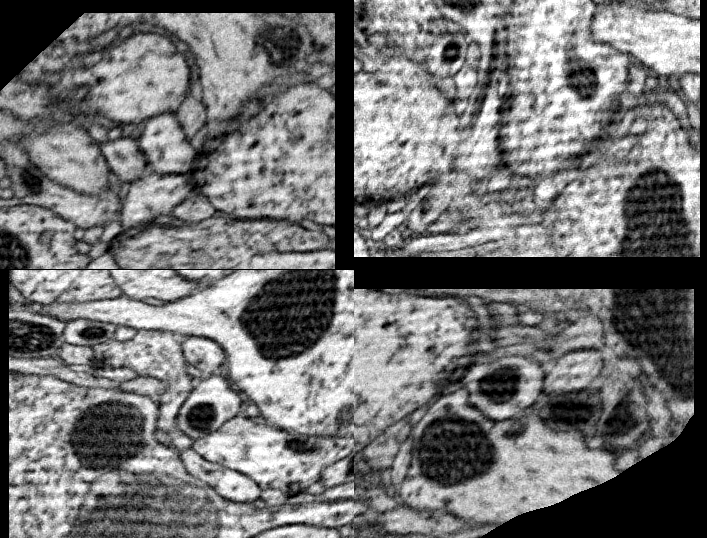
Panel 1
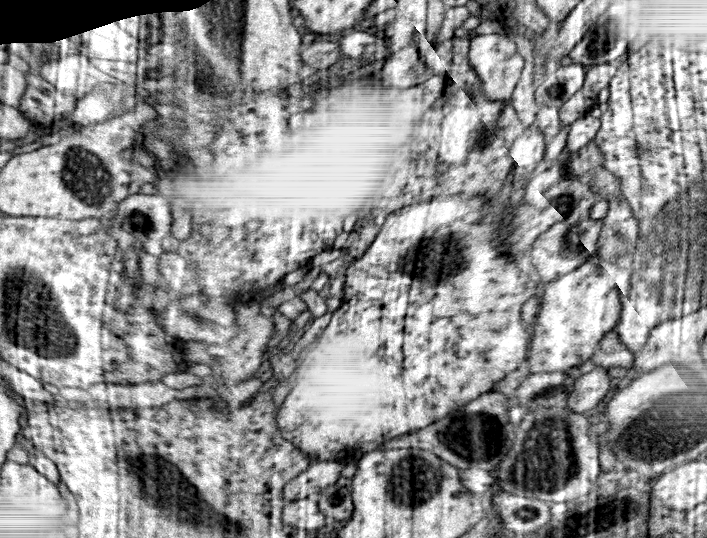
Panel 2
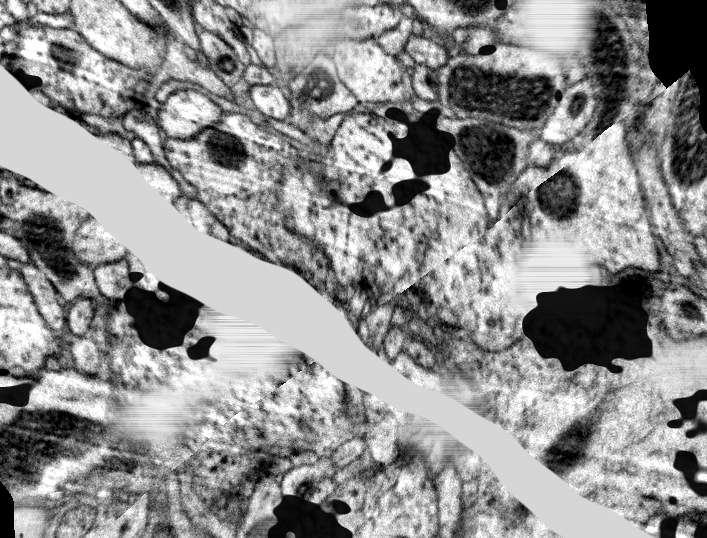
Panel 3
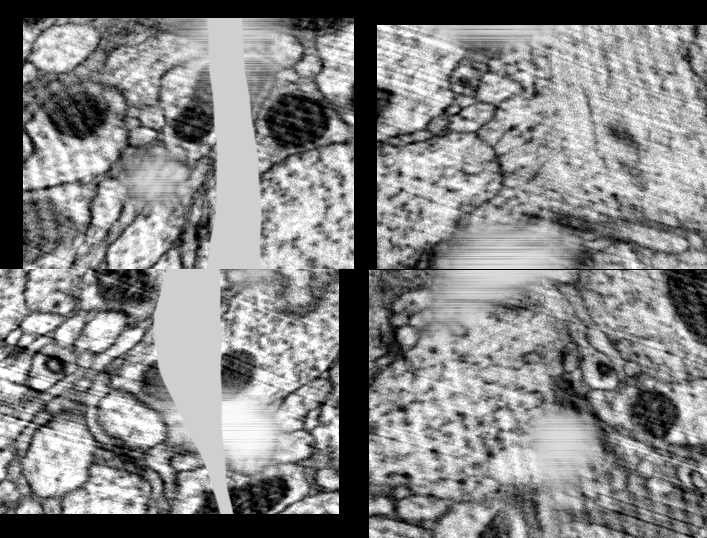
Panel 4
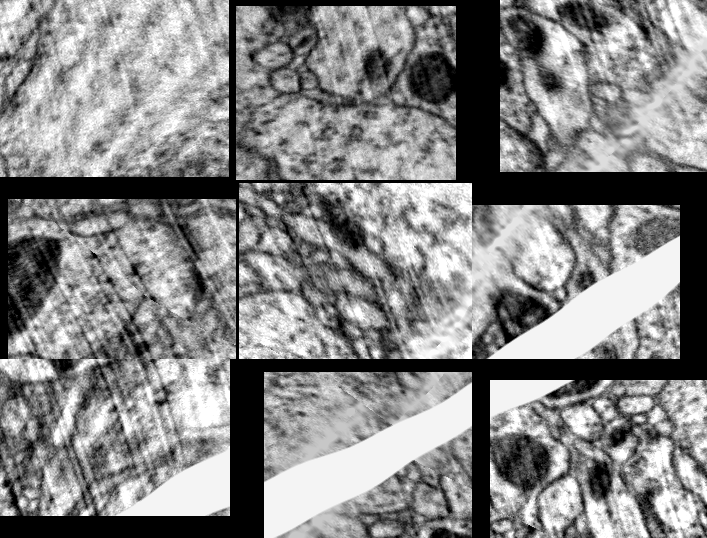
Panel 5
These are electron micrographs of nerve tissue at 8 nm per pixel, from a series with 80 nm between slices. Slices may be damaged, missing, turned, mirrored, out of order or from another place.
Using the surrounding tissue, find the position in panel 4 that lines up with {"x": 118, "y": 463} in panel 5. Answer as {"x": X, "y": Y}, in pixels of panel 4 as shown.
{"x": 607, "y": 511}

